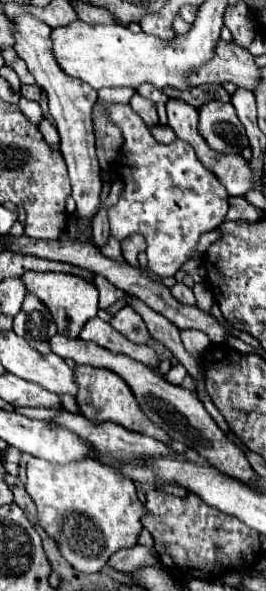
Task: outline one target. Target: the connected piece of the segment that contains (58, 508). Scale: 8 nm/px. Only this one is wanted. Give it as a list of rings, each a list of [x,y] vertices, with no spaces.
[[[31,458],[27,464],[27,494],[37,506],[37,520],[41,528],[59,546],[61,556],[79,572],[99,572],[105,562],[121,548],[133,548],[143,530],[141,516],[145,514],[145,504],[137,498],[137,488],[131,478],[123,476],[115,468],[95,462],[81,460],[77,464],[49,464],[41,458]]]

